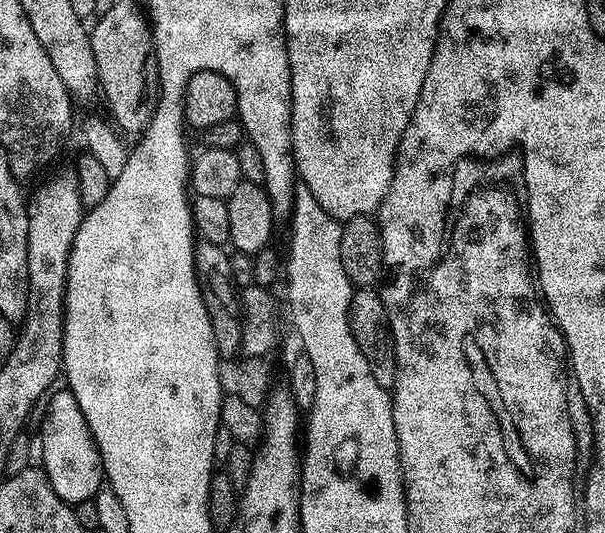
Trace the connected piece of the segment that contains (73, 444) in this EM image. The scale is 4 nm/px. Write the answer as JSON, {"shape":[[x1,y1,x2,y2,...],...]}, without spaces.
{"shape":[[67,387,50,392,47,397,49,406,45,409,45,418,41,421,41,461,47,479,59,495,69,505,81,501,92,501,103,484,101,452,93,438,93,432,87,427,87,419,79,407,79,399]]}

